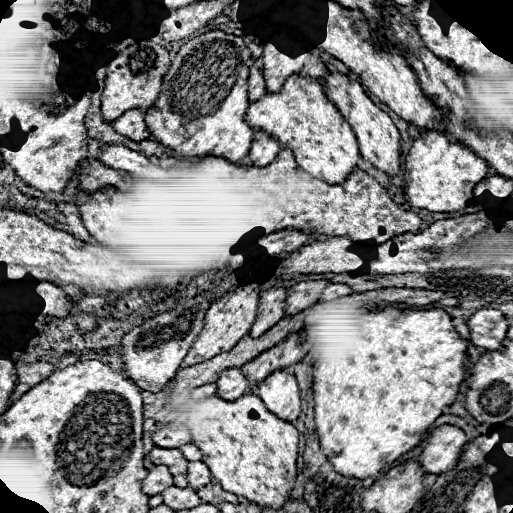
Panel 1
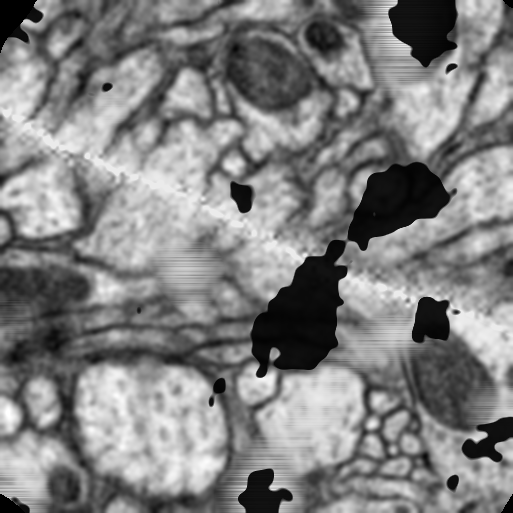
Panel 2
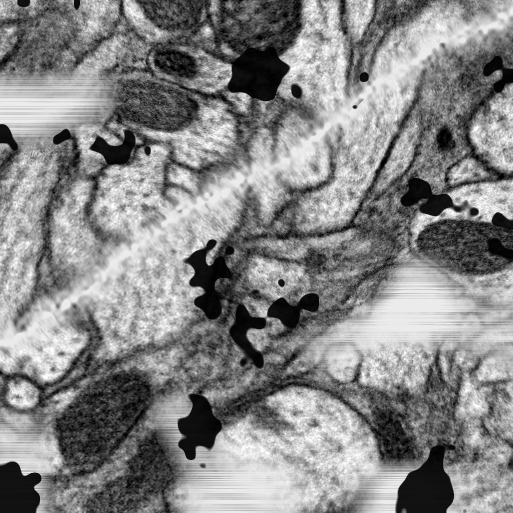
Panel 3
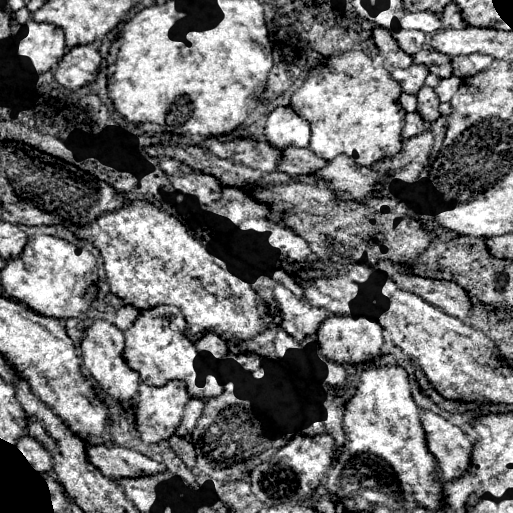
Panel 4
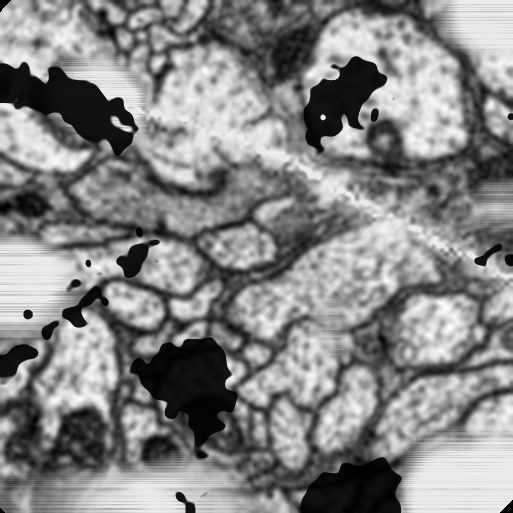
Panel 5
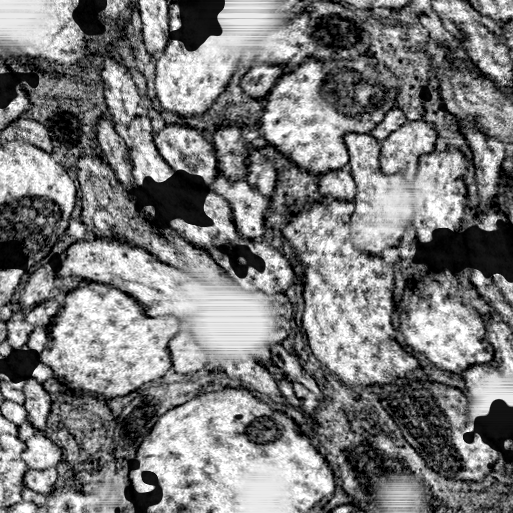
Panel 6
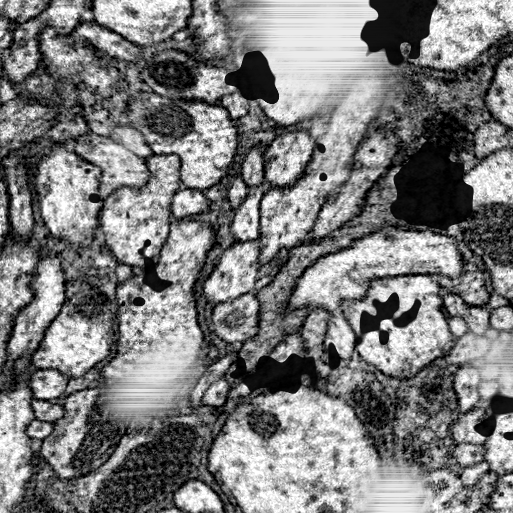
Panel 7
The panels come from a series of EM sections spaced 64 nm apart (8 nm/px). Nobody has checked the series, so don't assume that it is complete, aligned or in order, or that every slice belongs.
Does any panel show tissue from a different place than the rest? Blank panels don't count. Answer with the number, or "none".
none

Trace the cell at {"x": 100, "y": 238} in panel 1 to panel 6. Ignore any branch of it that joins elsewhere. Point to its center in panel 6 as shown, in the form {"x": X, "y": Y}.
{"x": 187, "y": 154}

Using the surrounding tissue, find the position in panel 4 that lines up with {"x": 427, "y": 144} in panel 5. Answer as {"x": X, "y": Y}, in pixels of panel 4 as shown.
{"x": 145, "y": 103}

